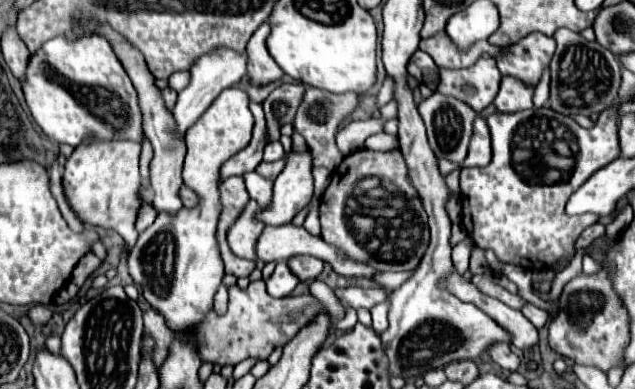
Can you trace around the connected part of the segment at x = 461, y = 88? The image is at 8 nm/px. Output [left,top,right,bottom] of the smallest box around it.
[436,56,502,114]

